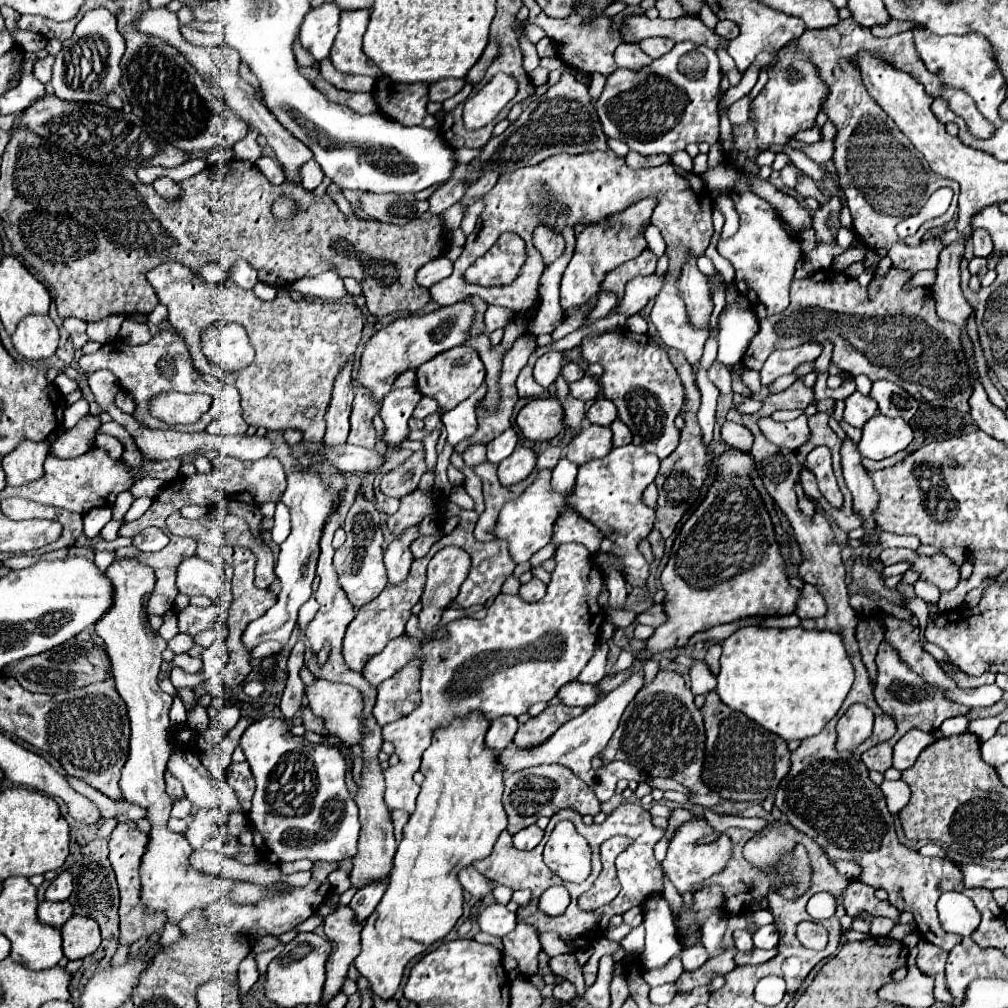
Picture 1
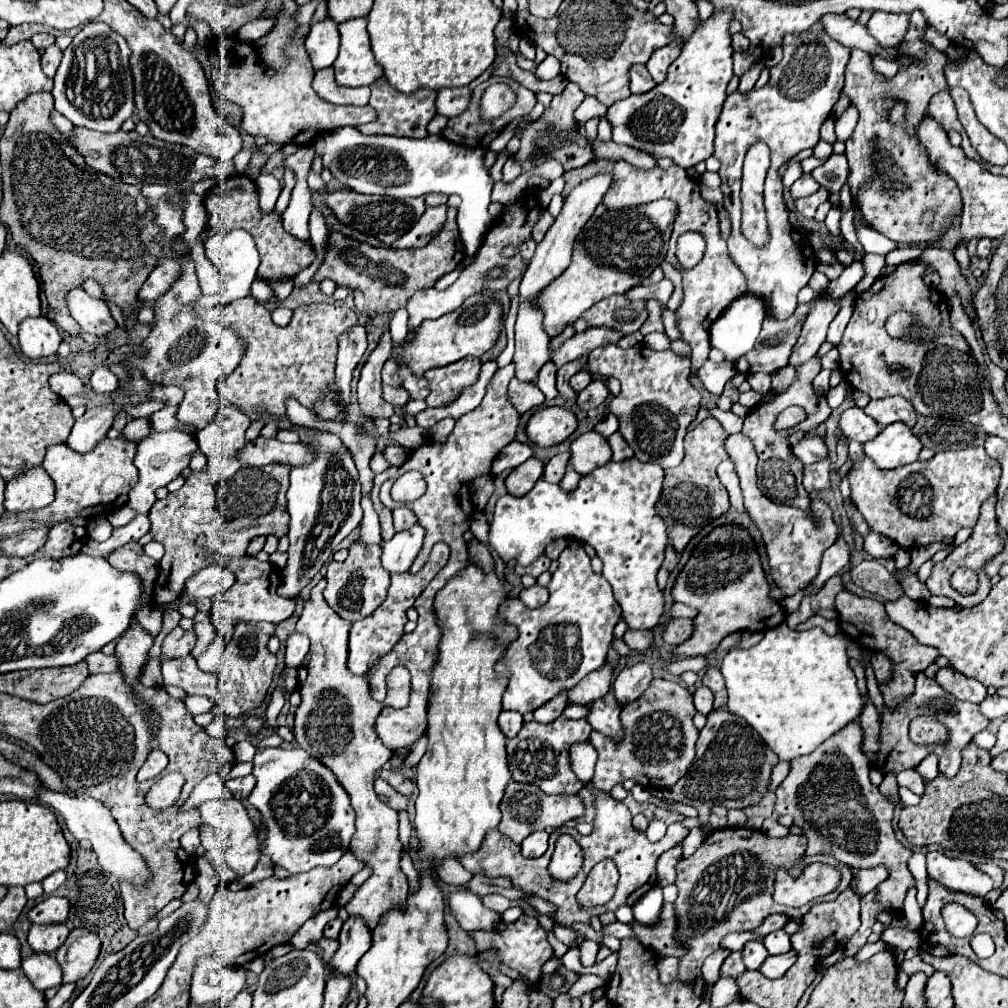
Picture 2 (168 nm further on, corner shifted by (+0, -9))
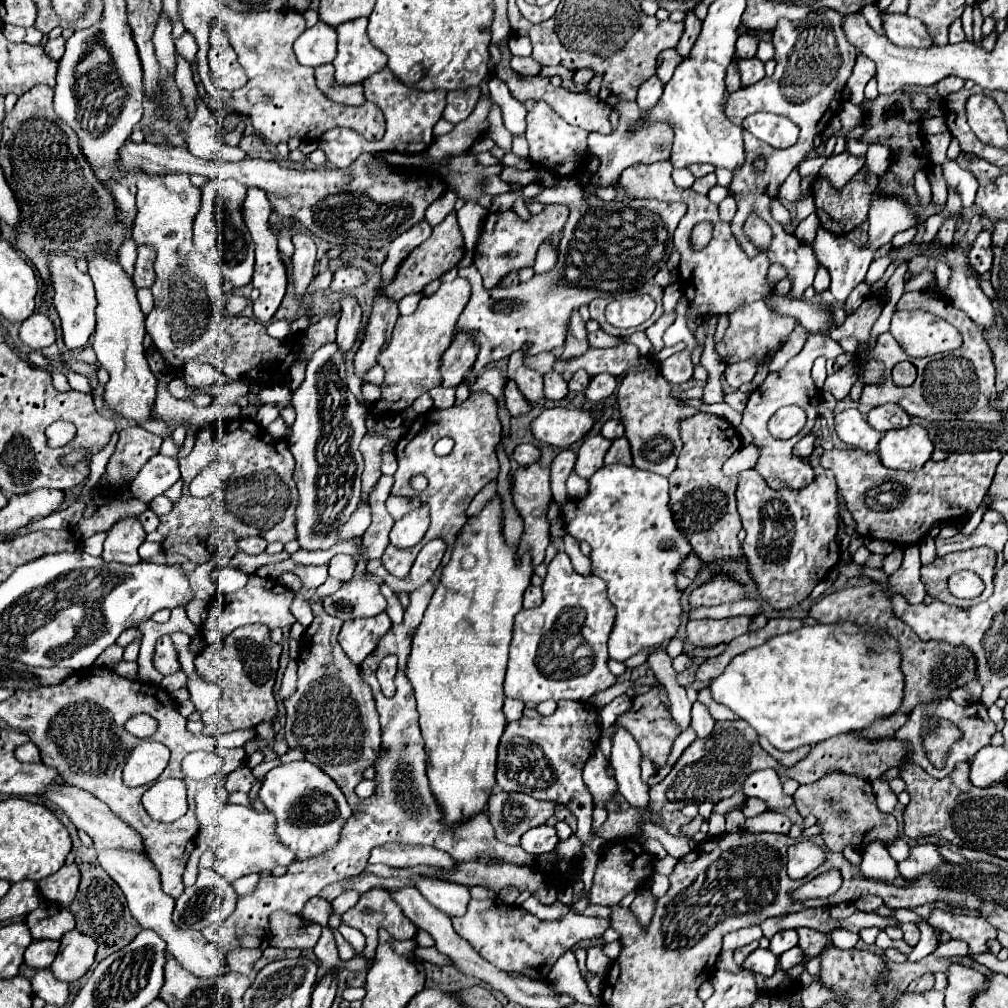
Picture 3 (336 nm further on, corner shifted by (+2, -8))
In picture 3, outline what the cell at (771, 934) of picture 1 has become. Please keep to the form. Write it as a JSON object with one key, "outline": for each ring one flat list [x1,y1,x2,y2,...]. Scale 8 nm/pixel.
{"outline":[[783,930,783,932,777,932,773,938,771,938,771,952,775,956,781,956,783,952,787,952,789,948,797,946,799,942,799,936,795,930]]}

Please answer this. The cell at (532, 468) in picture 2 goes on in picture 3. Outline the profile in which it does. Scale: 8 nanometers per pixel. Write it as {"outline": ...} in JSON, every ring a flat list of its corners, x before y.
{"outline":[[539,464,533,466,521,466,515,474,513,474,513,502,517,512,521,514,523,522,525,522,525,530,521,536,521,544,519,544,519,552,531,552,533,558,533,566,541,564,545,558,545,548,551,542,549,536,549,520,547,520,547,512,549,512,549,504,553,502,551,496,551,488,549,488,549,468,543,468]]}

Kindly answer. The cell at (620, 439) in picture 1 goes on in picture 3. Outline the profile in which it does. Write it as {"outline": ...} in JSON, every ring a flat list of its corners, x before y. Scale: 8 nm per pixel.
{"outline":[[617,438,617,440,613,440,609,452,605,454,605,464,617,464,617,462,621,462,621,464,625,464,625,466,631,466,631,464,633,464,627,438]]}

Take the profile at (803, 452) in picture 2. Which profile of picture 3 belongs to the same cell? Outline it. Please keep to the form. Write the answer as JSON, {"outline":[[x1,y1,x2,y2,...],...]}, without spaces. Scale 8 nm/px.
{"outline":[[833,448,823,452,821,466,833,470,837,488,847,502,859,536,889,540,895,546,913,546,923,542,935,522,971,516,983,502,999,460,1001,452,995,450,975,454,955,452,943,462,929,460,921,470,903,472,885,468,875,452]]}

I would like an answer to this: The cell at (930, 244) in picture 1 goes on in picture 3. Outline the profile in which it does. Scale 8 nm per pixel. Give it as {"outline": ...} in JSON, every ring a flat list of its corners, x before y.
{"outline":[[925,270,916,277,910,278,904,287,904,292,926,289,931,282,935,281,935,273]]}

